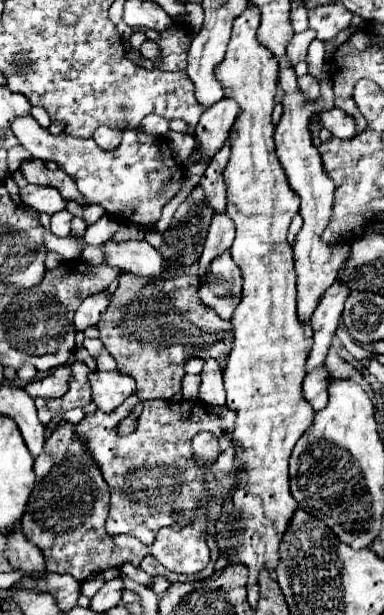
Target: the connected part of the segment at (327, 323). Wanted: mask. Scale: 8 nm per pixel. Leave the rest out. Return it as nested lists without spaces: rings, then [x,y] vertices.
[[[334,283],[320,299],[320,303],[310,319],[310,325],[314,329],[314,345],[312,345],[312,351],[306,361],[306,373],[324,365],[324,359],[326,359],[328,347],[332,343],[334,331],[340,323],[340,315],[342,315],[344,301],[346,301],[348,293],[350,291],[344,285]]]

